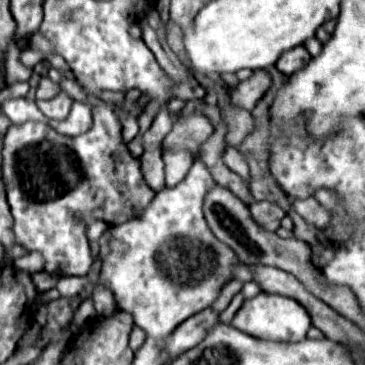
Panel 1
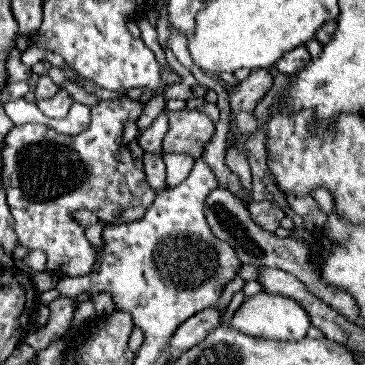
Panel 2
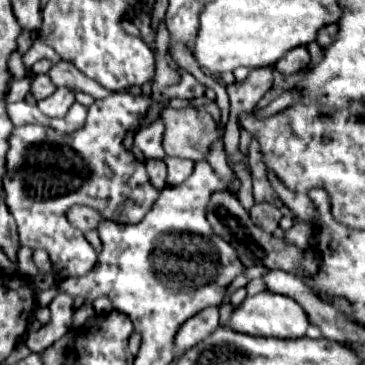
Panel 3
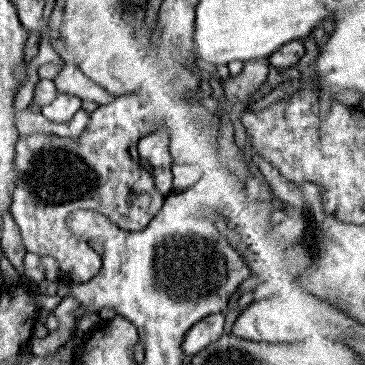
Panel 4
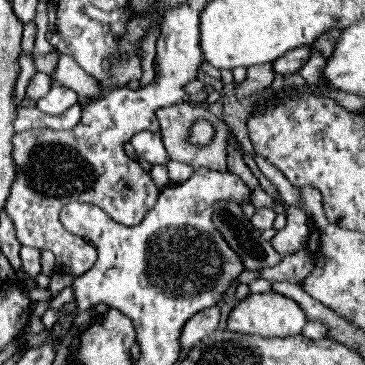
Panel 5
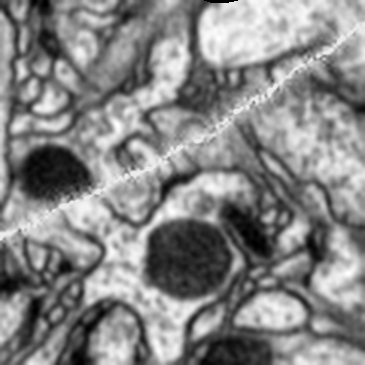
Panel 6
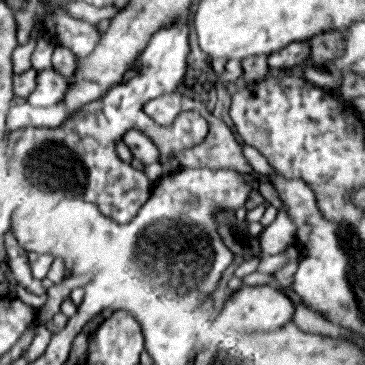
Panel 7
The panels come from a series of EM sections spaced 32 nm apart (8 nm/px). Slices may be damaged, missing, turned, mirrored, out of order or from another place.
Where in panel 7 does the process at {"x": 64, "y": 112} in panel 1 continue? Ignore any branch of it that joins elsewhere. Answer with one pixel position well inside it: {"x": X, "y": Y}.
{"x": 51, "y": 88}

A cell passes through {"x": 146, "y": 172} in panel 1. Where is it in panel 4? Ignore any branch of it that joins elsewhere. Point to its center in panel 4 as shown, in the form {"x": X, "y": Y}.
{"x": 163, "y": 177}

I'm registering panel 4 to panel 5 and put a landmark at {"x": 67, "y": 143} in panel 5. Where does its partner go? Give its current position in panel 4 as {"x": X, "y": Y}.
{"x": 72, "y": 149}

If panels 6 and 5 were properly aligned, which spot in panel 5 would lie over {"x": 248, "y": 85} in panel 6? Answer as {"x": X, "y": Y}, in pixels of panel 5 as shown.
{"x": 253, "y": 80}

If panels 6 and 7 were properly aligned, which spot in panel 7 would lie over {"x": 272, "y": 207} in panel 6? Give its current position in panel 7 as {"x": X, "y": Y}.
{"x": 259, "y": 205}

